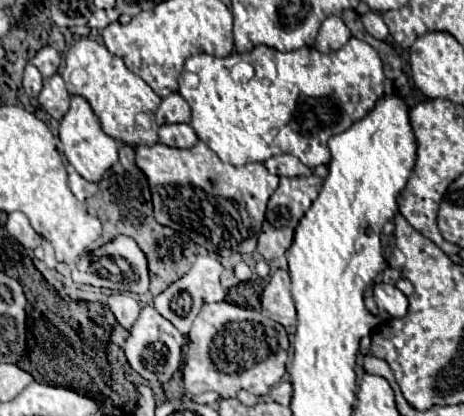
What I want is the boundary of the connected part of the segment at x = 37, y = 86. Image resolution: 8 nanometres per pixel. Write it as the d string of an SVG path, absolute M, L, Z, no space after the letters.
M26 65L24 69L24 89L30 97L38 97L38 93L42 91L42 75L34 65Z

